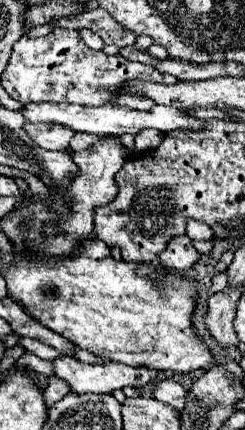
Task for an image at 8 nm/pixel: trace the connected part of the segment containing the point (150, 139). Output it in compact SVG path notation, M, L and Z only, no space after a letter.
M144 130L140 134L136 134L136 150L146 152L146 150L154 150L160 144L160 134L154 130Z

